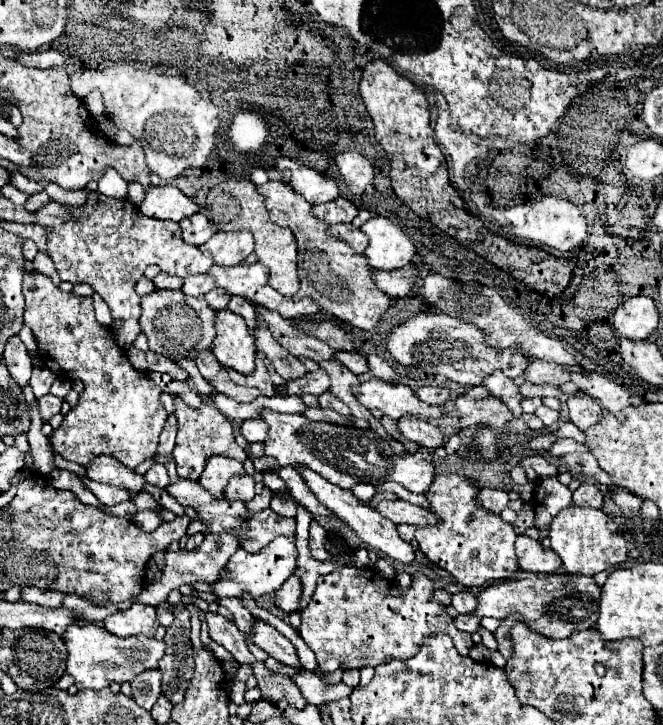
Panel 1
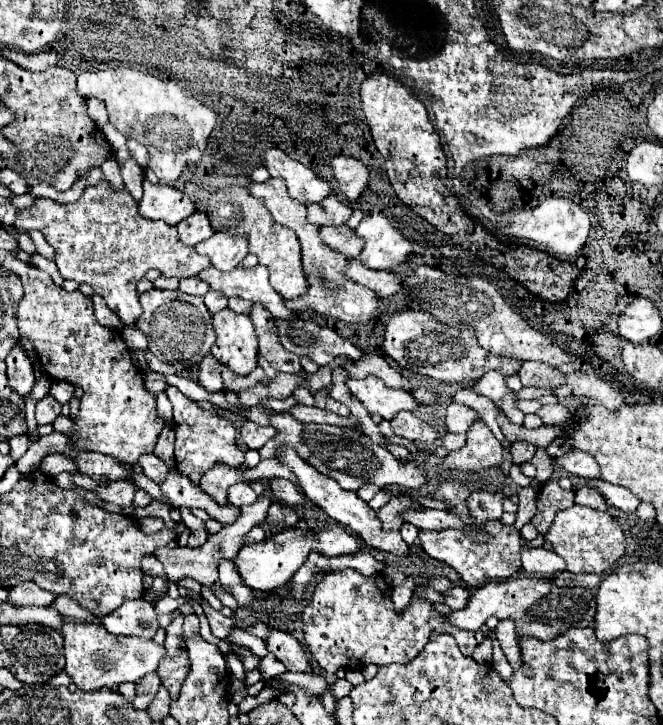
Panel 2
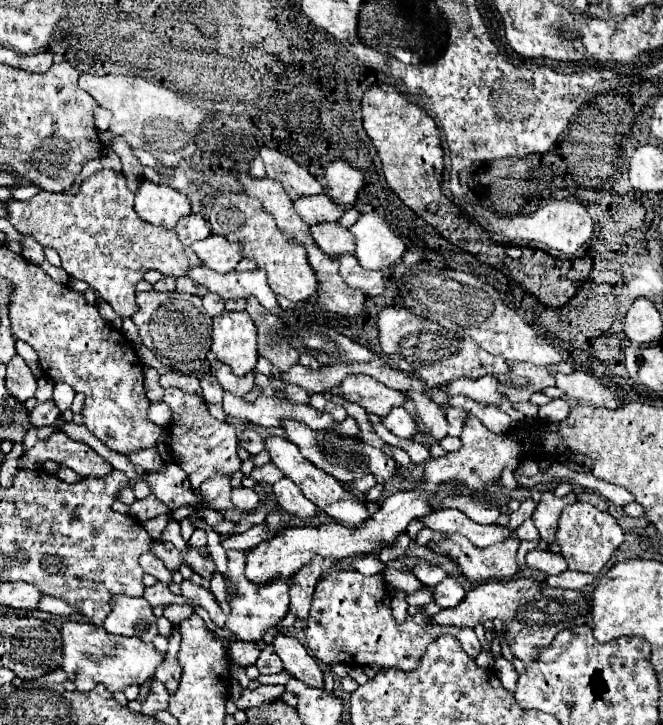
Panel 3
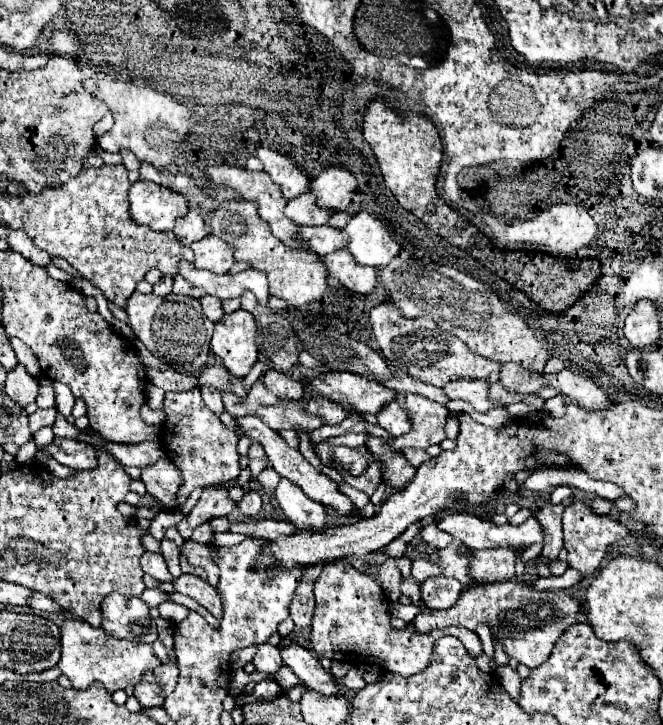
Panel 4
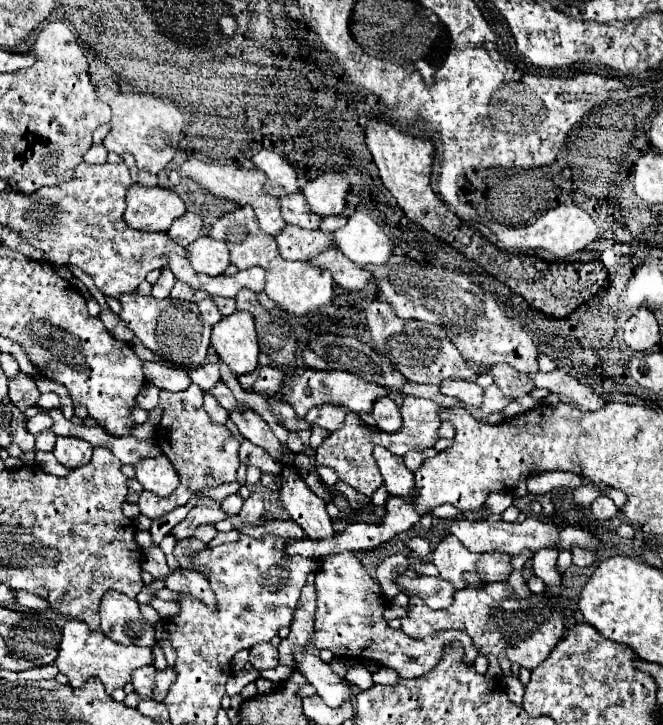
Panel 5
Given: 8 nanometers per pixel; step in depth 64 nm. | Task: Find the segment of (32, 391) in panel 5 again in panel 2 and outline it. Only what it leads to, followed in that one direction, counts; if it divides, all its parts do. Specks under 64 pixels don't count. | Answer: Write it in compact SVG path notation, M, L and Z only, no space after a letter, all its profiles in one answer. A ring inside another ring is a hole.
M14 344L12 352L6 358L6 364L8 364L8 384L20 396L26 396L34 386L34 372L32 372L32 362L28 360L20 344Z

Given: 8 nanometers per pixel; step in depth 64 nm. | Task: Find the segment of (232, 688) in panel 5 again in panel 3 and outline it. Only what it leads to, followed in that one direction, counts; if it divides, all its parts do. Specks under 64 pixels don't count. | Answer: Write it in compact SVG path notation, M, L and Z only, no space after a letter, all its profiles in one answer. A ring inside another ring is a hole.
M282 670L280 674L272 674L272 676L260 676L260 678L258 678L258 682L260 682L260 684L282 684L282 686L286 686L290 678L292 678L292 674L288 674L286 670Z

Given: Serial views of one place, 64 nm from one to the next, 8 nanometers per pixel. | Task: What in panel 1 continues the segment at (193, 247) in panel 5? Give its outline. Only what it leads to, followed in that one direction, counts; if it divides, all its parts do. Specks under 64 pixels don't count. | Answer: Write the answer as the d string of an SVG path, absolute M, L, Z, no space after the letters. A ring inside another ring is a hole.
M220 230L200 248L212 254L214 264L234 266L234 264L244 262L244 258L254 252L254 238L248 230L240 230L240 232Z

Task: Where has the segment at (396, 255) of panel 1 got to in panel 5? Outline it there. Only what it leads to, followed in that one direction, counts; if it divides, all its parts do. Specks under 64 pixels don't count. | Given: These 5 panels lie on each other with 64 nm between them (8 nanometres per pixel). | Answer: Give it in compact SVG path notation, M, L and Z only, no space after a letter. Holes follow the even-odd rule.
M356 211L336 234L338 248L356 264L386 264L394 244L370 215Z

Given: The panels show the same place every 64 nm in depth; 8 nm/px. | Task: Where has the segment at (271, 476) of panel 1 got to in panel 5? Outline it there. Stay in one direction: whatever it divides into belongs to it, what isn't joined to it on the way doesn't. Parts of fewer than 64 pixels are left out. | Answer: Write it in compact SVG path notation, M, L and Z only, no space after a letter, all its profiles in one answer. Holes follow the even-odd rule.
M292 466L282 472L280 502L308 538L332 538L334 530L332 520L326 514L326 502L308 490L306 482Z

